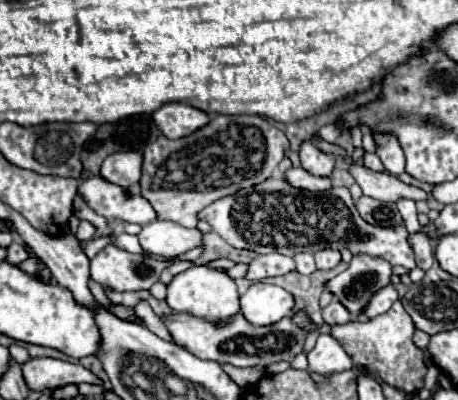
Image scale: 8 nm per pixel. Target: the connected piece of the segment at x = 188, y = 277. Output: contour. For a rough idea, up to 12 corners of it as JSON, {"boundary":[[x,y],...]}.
{"boundary":[[190,267],[168,285],[178,313],[226,323],[240,313],[224,271]]}

